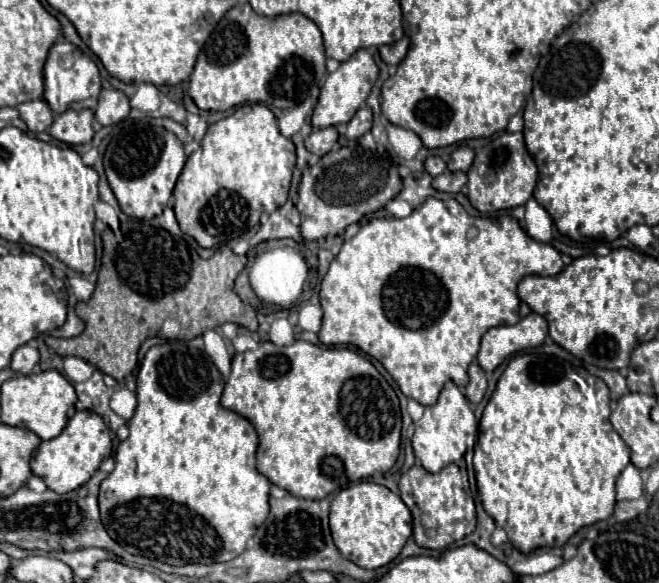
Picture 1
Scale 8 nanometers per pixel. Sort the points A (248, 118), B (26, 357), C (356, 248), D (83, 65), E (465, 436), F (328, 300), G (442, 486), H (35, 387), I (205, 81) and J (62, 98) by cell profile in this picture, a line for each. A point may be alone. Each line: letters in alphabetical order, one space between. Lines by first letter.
A
B
C F
D J
E
G
H
I

